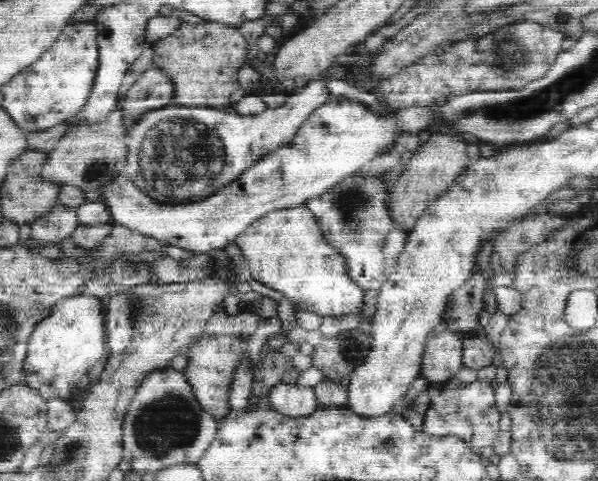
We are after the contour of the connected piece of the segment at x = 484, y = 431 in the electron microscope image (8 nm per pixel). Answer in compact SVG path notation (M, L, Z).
M479 378L474 382L456 388L456 390L431 390L431 406L427 413L426 423L423 431L428 432L433 436L453 435L459 437L463 442L466 442L468 446L471 446L475 453L480 454L481 448L484 448L485 446L492 446L494 440L496 440L500 432L499 422L501 415L498 413L498 411L496 411L496 406L494 405L494 389L495 384L493 382Z

